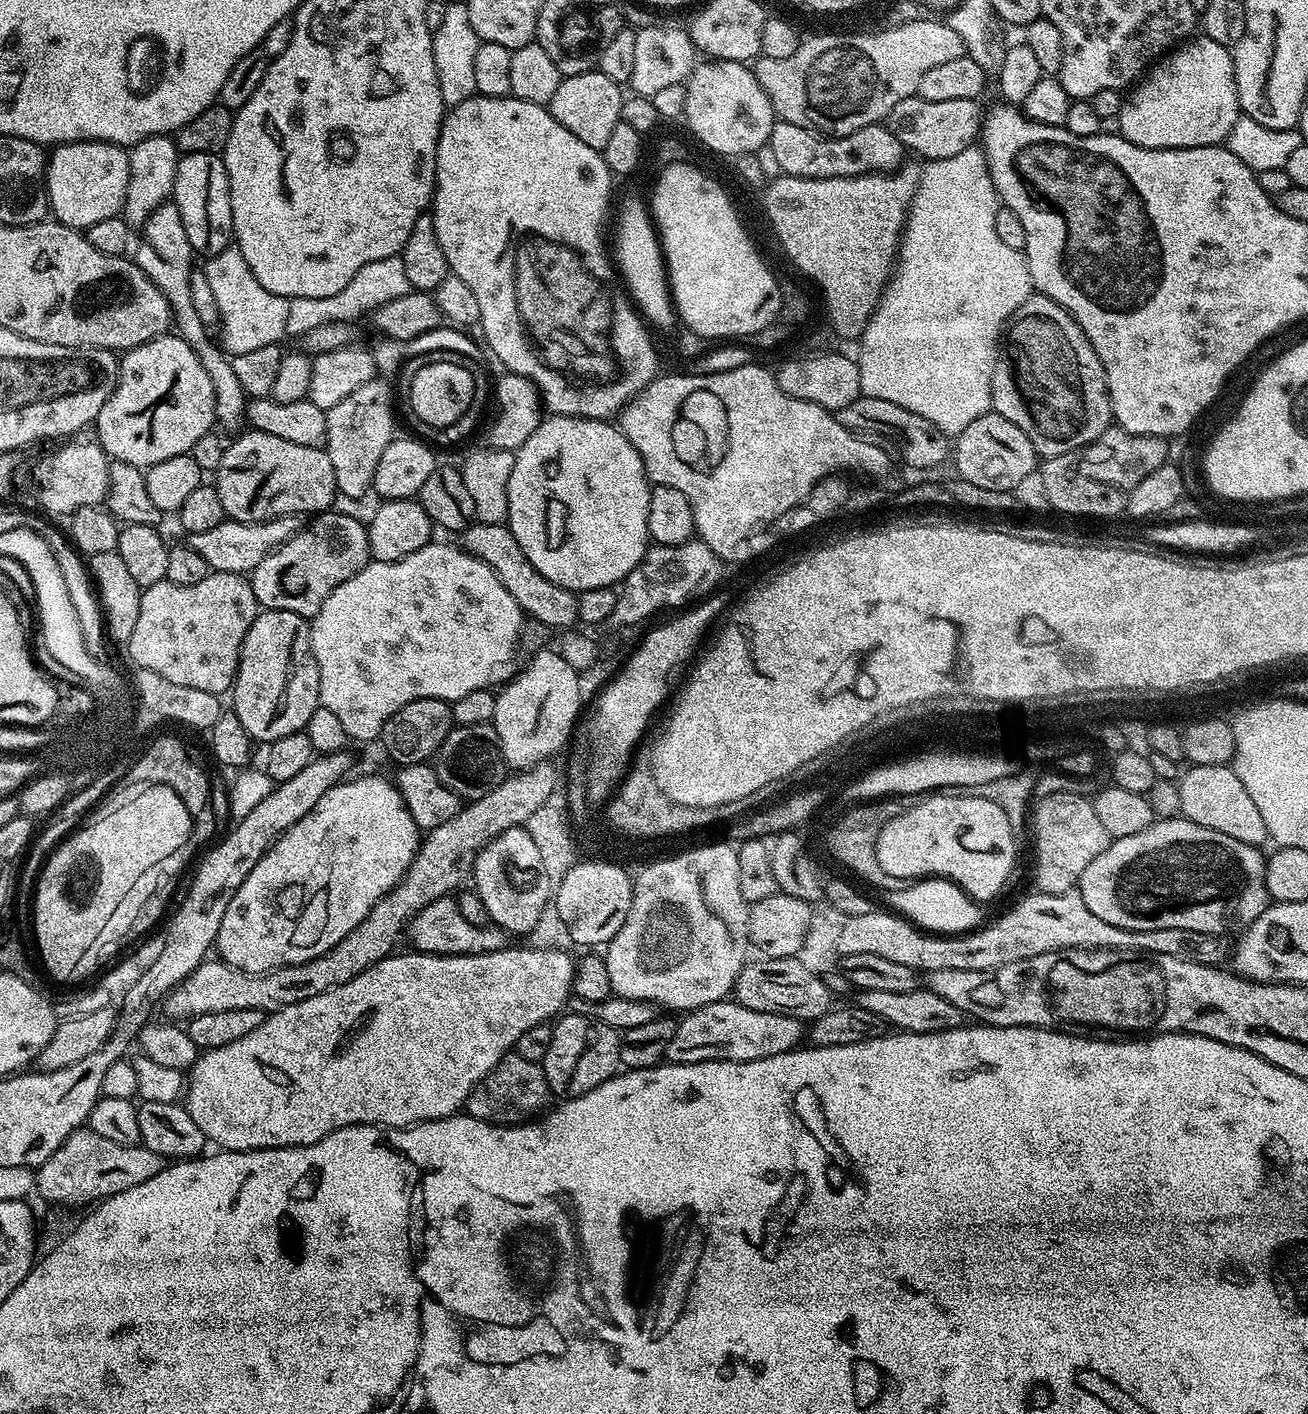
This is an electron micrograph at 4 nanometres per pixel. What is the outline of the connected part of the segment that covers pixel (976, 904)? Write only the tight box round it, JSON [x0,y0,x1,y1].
[866,841,1009,941]

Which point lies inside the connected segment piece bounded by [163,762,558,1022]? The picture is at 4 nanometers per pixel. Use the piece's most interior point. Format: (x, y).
(446, 854)

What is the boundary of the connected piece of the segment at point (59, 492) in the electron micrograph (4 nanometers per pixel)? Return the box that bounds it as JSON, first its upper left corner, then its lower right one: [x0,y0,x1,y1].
[36,442,110,518]

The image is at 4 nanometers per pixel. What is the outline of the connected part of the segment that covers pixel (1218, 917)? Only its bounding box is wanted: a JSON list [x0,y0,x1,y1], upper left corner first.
[1078,818,1270,937]

